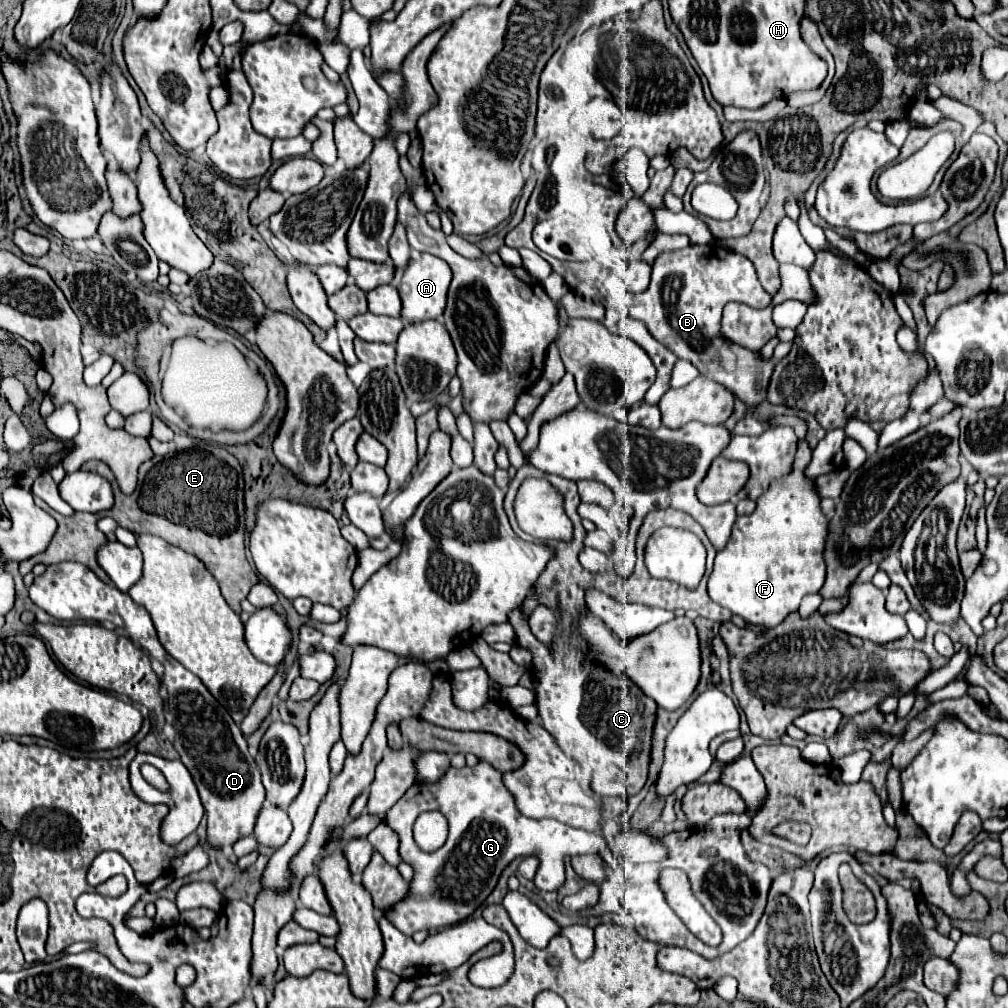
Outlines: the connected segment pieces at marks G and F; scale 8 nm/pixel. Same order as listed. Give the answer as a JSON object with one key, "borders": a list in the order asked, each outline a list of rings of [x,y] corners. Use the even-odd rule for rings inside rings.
{"borders":[[[[483,760],[475,768],[449,768],[437,784],[413,784],[387,812],[385,822],[399,832],[399,854],[415,872],[409,894],[383,910],[389,922],[405,936],[413,936],[417,930],[453,926],[469,918],[491,894],[503,868],[517,856],[537,856],[541,866],[533,878],[535,886],[545,892],[558,892],[565,880],[563,858],[595,854],[603,842],[593,832],[577,830],[557,820],[529,820],[523,816],[503,786],[501,772]],[[429,810],[441,812],[449,822],[449,838],[435,852],[423,852],[413,840],[417,816]]],[[[799,442],[793,472],[785,478],[773,480],[769,490],[757,500],[757,508],[749,516],[739,516],[733,524],[731,538],[723,550],[715,556],[715,566],[707,582],[707,592],[713,602],[741,616],[747,624],[773,628],[781,624],[791,612],[797,612],[801,598],[821,590],[825,582],[823,544],[827,536],[827,520],[819,508],[819,496],[813,490],[813,480],[803,476],[805,466],[811,460],[811,448],[807,442]]]]}

